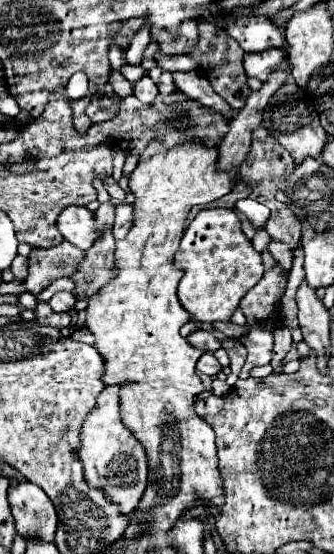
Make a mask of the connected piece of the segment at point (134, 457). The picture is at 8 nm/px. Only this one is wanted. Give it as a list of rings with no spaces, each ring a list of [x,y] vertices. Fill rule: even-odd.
[[[105,388],[91,414],[85,418],[79,434],[79,450],[77,458],[83,464],[83,476],[85,482],[93,488],[103,490],[105,498],[119,506],[121,514],[129,514],[139,504],[145,484],[147,484],[147,456],[145,450],[141,450],[141,444],[137,444],[137,438],[121,424],[119,420],[119,400],[117,400],[117,388]]]

